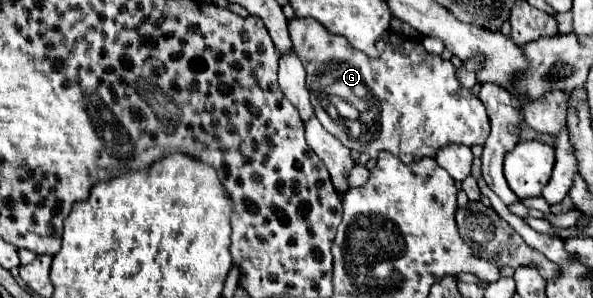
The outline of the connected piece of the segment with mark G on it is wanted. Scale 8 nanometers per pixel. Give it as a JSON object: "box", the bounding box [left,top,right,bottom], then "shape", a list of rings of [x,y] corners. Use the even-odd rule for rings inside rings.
{"box":[287,18,489,164],"shape":[[[291,18],[287,20],[287,28],[295,54],[307,72],[307,90],[311,92],[315,116],[347,148],[365,152],[371,158],[387,150],[399,156],[403,164],[413,164],[427,156],[435,158],[437,150],[447,144],[465,144],[469,148],[485,144],[489,118],[481,100],[473,90],[457,82],[451,62],[429,54],[421,42],[389,32],[379,58],[369,58],[351,48],[343,36],[329,34],[317,20]],[[329,106],[337,108],[339,120],[359,120],[365,126],[363,134],[351,138],[349,128],[329,116]]]}

